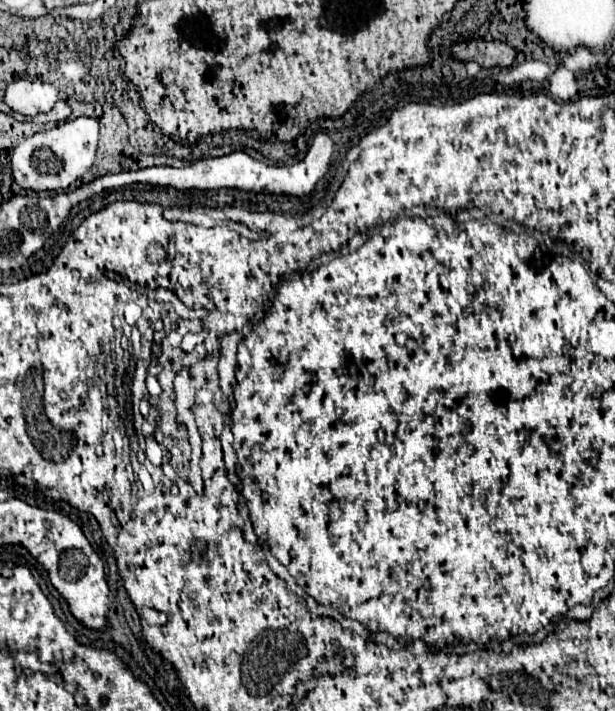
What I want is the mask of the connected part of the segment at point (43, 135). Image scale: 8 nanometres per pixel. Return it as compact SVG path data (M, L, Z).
M93 117L69 119L59 127L35 133L13 149L11 155L13 179L19 187L37 193L67 189L93 165L97 141L99 141L99 123Z

